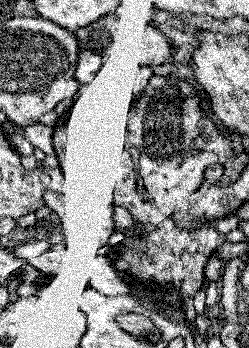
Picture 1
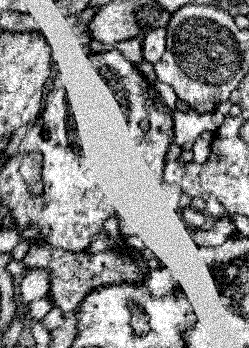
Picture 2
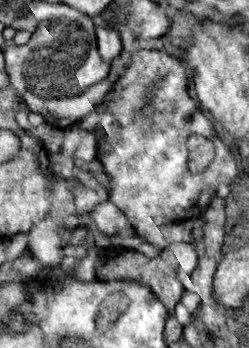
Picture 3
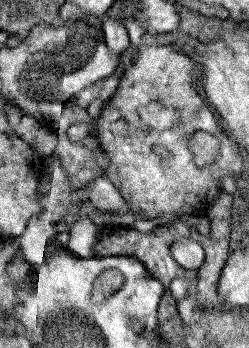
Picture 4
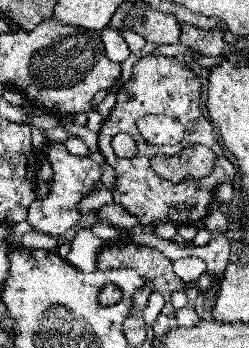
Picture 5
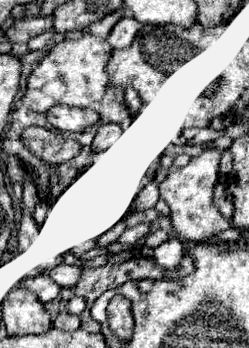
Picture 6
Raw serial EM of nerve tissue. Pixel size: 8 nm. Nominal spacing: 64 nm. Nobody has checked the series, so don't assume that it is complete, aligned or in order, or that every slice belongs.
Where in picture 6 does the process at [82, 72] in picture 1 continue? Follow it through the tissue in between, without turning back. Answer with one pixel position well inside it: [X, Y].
[123, 31]

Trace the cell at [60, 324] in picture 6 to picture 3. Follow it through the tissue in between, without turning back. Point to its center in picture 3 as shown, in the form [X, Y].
[203, 346]

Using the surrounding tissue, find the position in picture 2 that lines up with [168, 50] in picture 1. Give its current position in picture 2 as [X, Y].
[100, 30]

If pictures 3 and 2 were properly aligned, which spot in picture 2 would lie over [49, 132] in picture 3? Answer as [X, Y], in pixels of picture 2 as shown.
[211, 118]

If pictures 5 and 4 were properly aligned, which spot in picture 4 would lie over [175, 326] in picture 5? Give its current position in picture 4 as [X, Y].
[176, 313]

